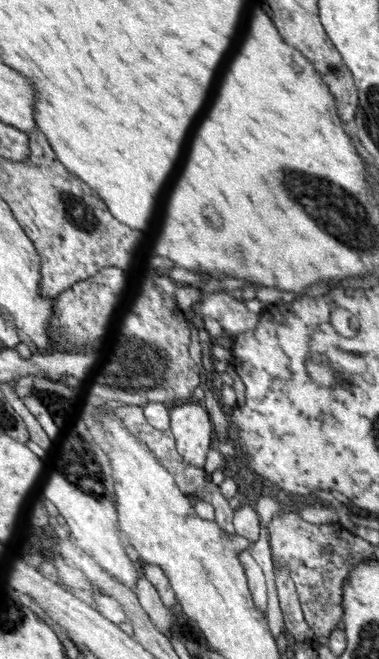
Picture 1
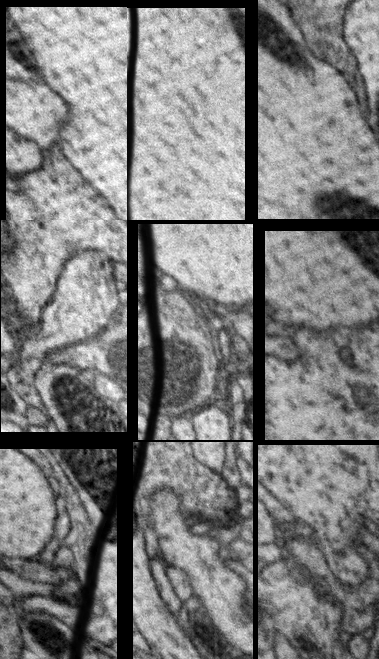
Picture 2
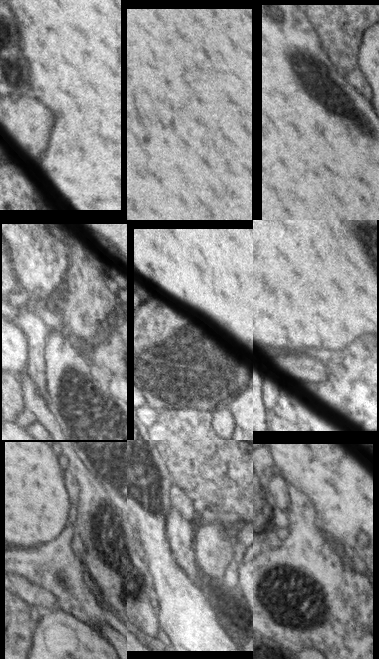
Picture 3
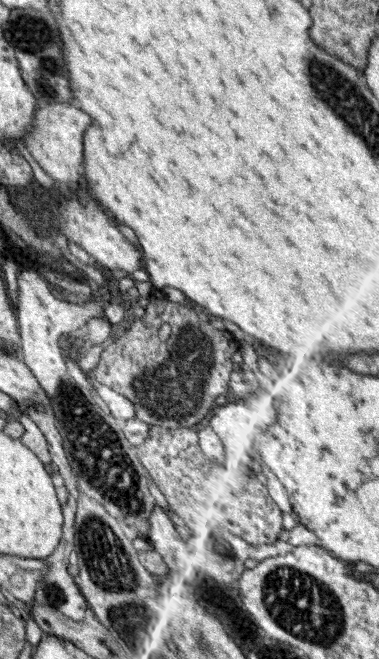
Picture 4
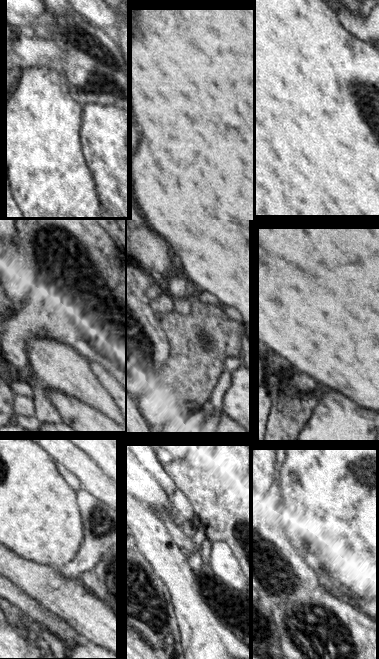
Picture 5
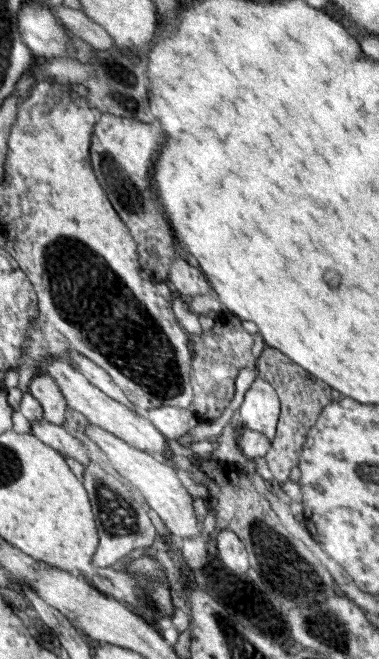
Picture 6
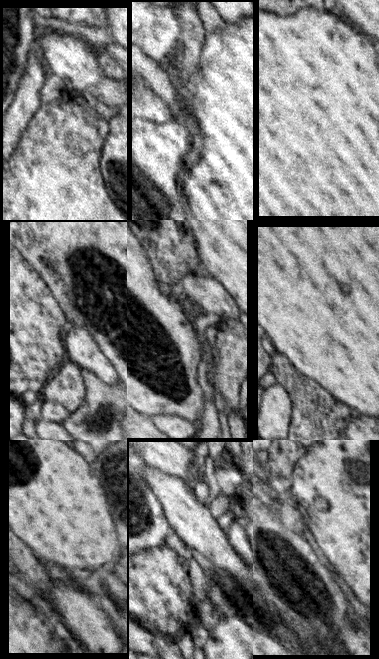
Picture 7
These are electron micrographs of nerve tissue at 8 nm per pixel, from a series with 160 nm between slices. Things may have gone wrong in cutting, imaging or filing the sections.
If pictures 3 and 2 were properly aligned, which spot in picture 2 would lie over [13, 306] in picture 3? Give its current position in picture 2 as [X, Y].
[11, 312]

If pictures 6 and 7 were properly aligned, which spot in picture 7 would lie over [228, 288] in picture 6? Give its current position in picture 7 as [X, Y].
[222, 286]

